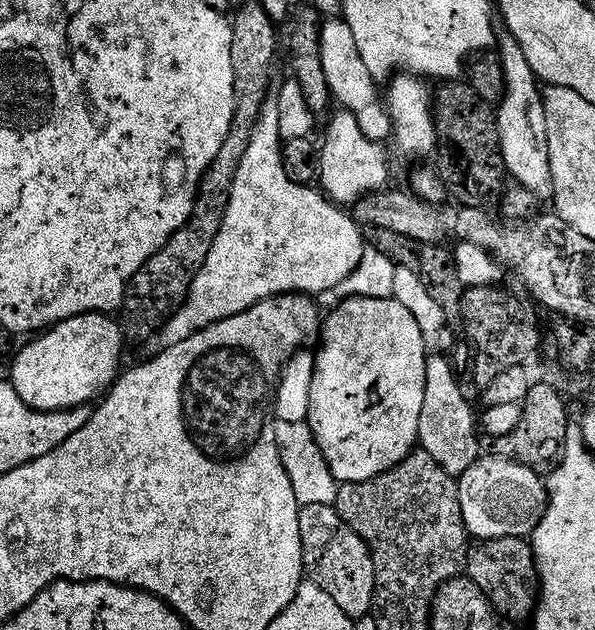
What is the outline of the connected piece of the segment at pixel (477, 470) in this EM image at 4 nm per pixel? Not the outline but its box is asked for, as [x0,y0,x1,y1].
[458,458,549,541]

